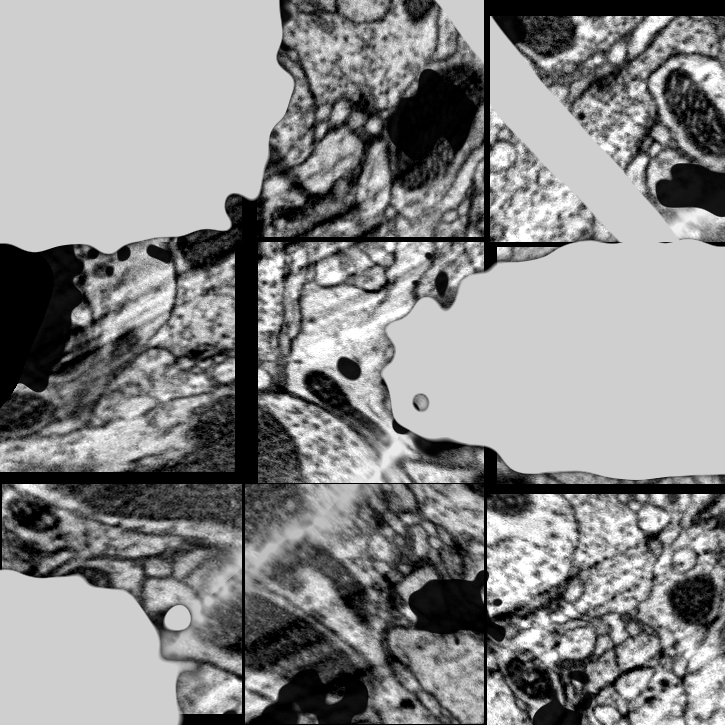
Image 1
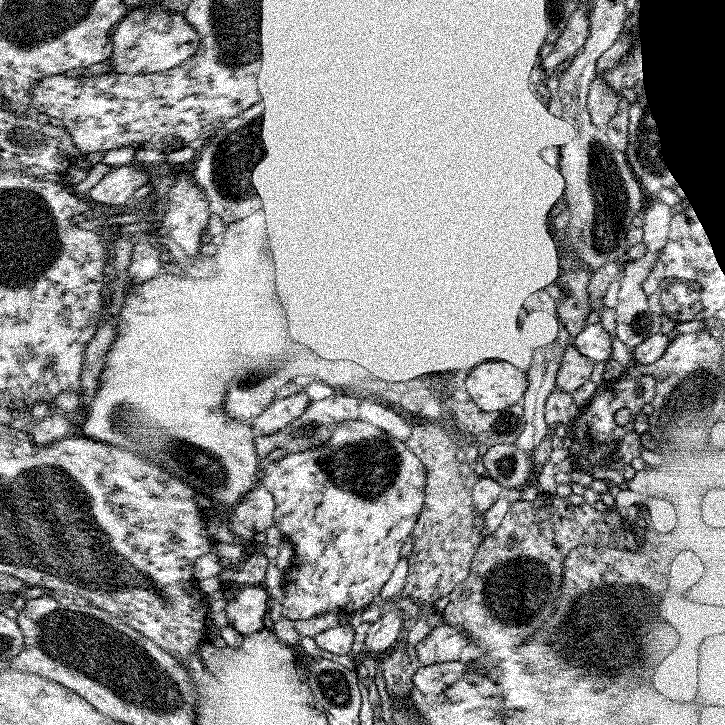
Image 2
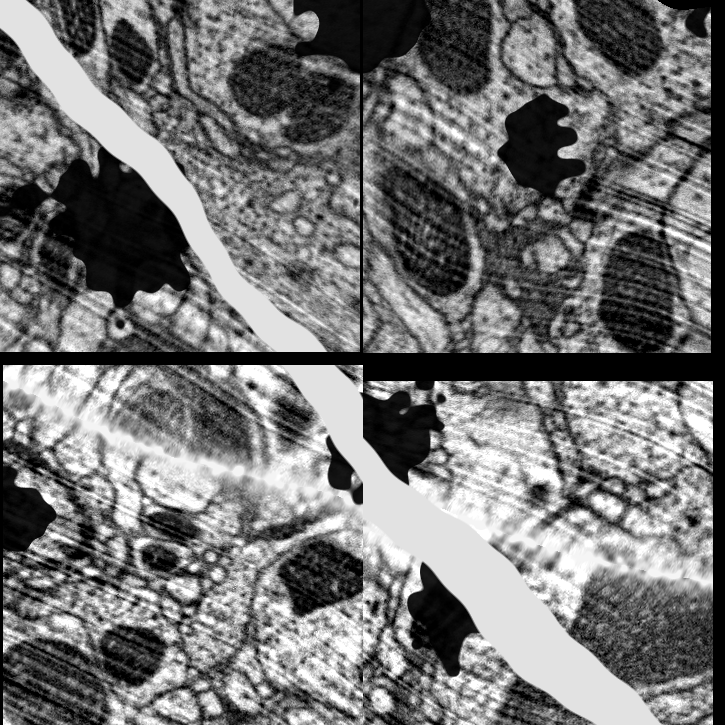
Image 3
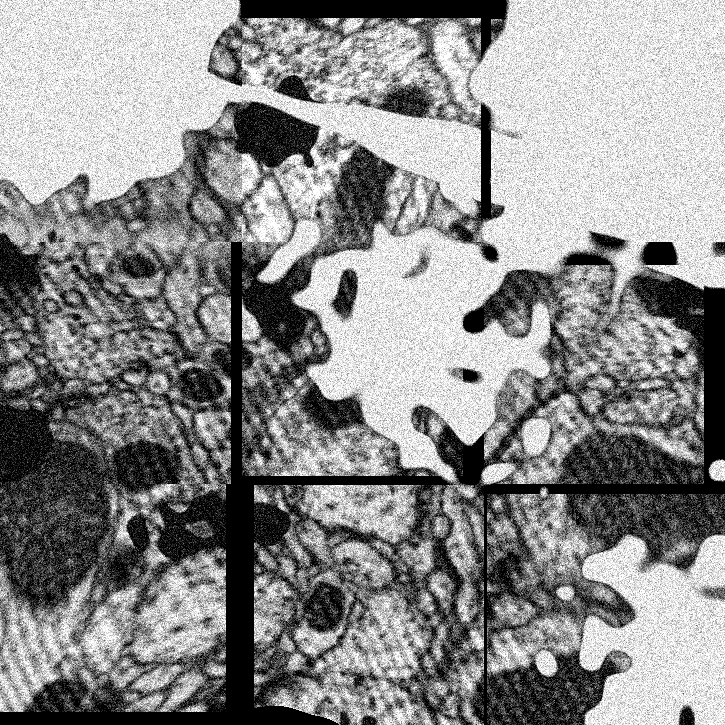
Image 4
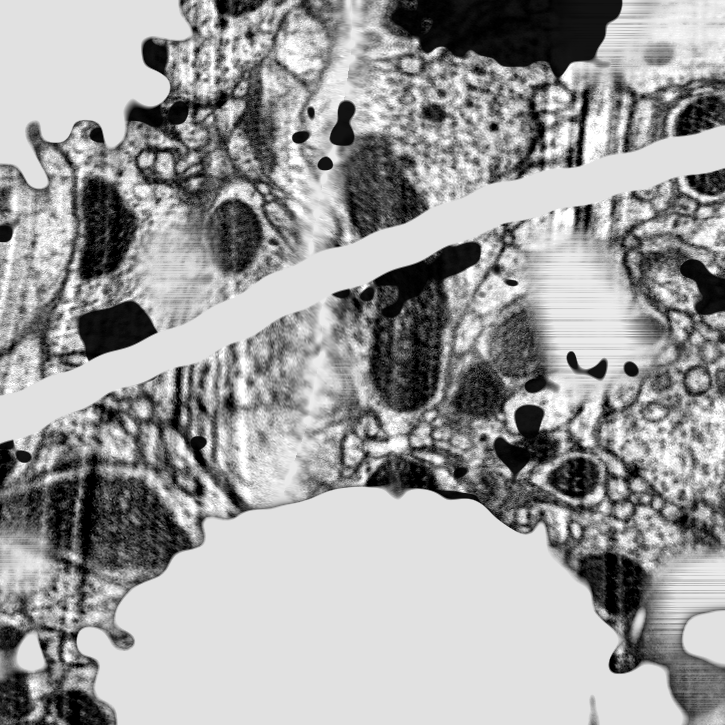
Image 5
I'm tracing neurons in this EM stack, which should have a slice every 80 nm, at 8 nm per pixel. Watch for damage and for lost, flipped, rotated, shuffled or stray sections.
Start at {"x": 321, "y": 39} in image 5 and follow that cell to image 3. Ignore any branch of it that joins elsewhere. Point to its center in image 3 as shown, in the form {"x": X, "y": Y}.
{"x": 409, "y": 126}

